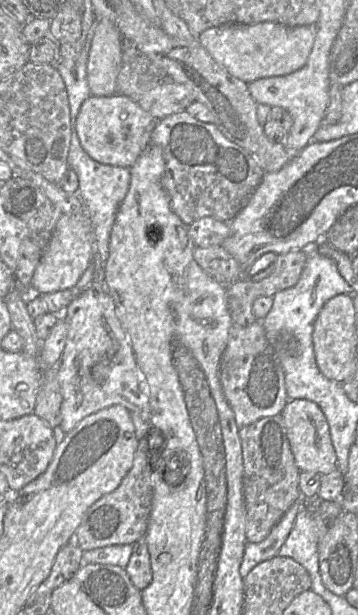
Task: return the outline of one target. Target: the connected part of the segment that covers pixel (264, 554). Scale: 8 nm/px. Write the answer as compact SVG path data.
M299 492L296 501L284 513L263 541L259 543L246 542L243 558L239 567L239 573L243 579L256 565L277 556L278 550L287 539L293 527L304 498Z

